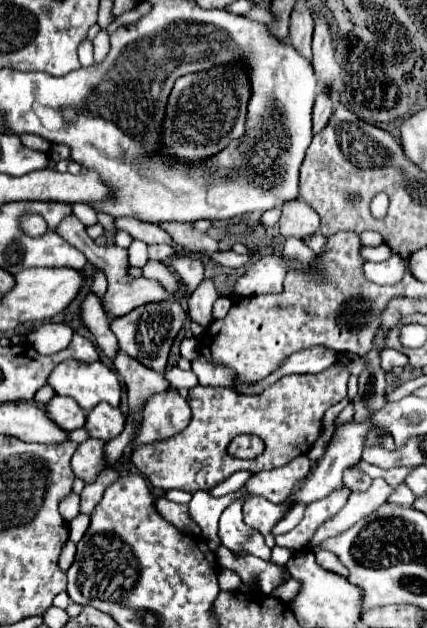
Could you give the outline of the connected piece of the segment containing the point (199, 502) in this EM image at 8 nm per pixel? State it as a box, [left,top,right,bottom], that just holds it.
[188,492,238,552]

